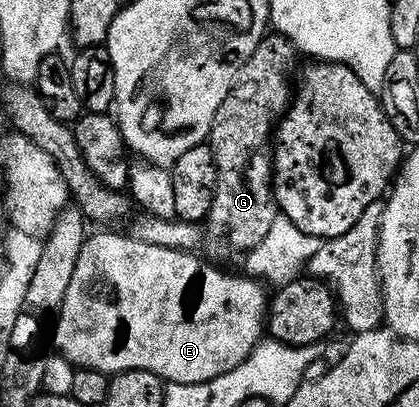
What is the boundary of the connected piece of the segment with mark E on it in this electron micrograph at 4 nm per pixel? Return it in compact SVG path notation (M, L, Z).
M96 230L84 241L82 250L78 254L78 262L74 266L74 275L70 278L70 286L66 286L66 298L62 298L62 306L54 317L54 327L51 329L52 340L56 348L72 363L81 368L96 368L105 374L125 372L131 368L150 370L158 374L160 379L170 383L198 383L206 382L224 371L238 366L256 347L266 332L266 313L269 297L264 296L265 285L259 279L249 278L247 275L231 276L228 272L219 272L212 264L203 264L198 255L191 251L176 251L158 245L147 245L146 242L135 241L120 230Z

